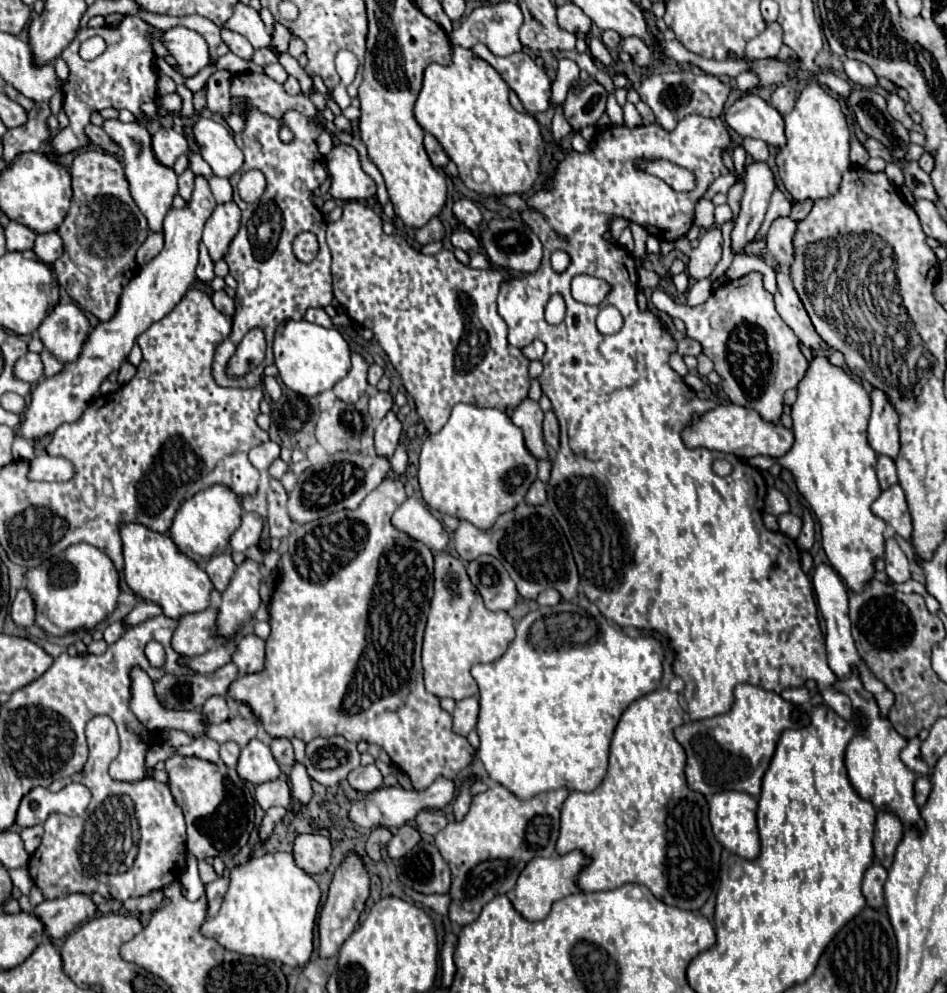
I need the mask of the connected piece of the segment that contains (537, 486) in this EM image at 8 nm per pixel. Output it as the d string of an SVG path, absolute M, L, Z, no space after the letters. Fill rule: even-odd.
M536 480L536 482L530 486L528 494L526 494L526 504L538 506L538 504L544 504L544 502L546 502L546 484L540 482L540 480Z

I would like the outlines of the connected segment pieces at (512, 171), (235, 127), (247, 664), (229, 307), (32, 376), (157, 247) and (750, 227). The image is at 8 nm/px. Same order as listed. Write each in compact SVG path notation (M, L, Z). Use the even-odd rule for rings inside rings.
M452 46L452 62L448 66L432 62L424 70L424 84L414 106L414 116L458 166L460 180L478 194L522 194L538 178L540 126L534 116L516 112L510 106L508 94L510 88L502 76L488 62L472 56L470 48ZM474 168L482 168L488 178L474 182Z
M230 110L230 112L226 114L224 122L226 122L226 126L228 126L232 132L240 132L240 130L244 128L244 120L242 120L242 116L240 116L236 110Z
M246 634L238 638L236 650L232 652L232 662L238 666L240 674L252 674L264 668L264 640L256 634Z
M224 290L214 292L212 302L214 302L214 306L216 306L224 316L228 316L228 318L234 316L234 310L236 310L236 308L234 308L234 300L232 300Z
M28 352L28 354L24 354L24 356L16 362L14 374L16 374L20 380L24 380L24 382L36 384L36 382L42 380L42 376L44 376L44 364L42 364L42 360L40 360L38 354Z
M150 232L146 242L138 248L138 254L136 254L136 262L138 266L144 266L148 264L164 246L164 234L162 232Z
M756 160L746 166L744 196L740 202L742 208L732 228L732 250L734 252L742 250L760 230L774 188L776 188L776 182L766 162Z

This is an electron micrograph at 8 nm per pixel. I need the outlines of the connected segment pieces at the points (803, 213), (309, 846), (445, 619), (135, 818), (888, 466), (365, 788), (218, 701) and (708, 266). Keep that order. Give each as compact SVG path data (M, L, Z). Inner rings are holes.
M810 199L806 200L803 203L792 203L790 217L795 221L799 222L804 220L806 216L809 214L810 210L813 207L814 202Z
M300 834L294 842L294 860L308 874L320 874L330 864L332 846L320 834Z
M438 552L434 556L434 596L430 602L430 614L428 614L424 646L422 646L426 690L436 694L438 698L448 696L454 700L464 700L464 698L476 696L478 688L476 688L476 680L470 674L470 668L474 664L492 662L492 660L500 658L508 650L508 644L512 644L512 640L514 640L514 620L510 618L510 614L488 610L482 602L478 588L470 582L464 562L460 558L454 558L452 554Z
M96 716L88 722L85 730L90 746L90 756L80 774L54 780L50 784L52 792L62 790L72 782L84 784L92 792L92 802L88 804L82 816L64 816L52 814L44 822L44 836L42 844L30 856L28 870L34 884L42 890L44 898L56 900L68 894L92 894L98 892L106 900L120 900L132 896L146 896L154 890L162 890L164 886L176 882L186 868L186 826L180 806L174 802L170 788L166 784L156 782L154 778L146 776L138 782L118 782L112 780L108 774L108 764L118 756L120 742L116 726L108 716Z
M878 456L878 482L880 482L882 490L886 490L898 482L896 466L890 456Z
M374 764L360 766L348 774L348 782L354 790L368 794L374 792L376 788L382 788L382 774Z
M210 698L202 708L202 716L206 716L204 724L220 724L228 720L228 702L226 698Z
M710 228L699 239L698 248L694 248L688 256L688 274L696 280L708 278L722 256L722 232L718 228Z

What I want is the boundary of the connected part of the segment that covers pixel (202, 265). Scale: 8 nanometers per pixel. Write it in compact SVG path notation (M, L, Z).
M200 242L200 262L198 262L198 268L196 268L196 278L198 278L200 282L204 282L204 284L210 284L214 276L216 276L216 274L214 274L214 264L212 264L212 260L210 260L210 256L208 256L208 250L206 250L204 244Z

